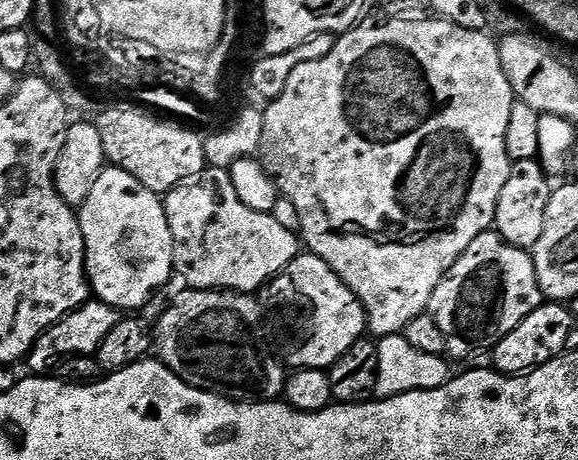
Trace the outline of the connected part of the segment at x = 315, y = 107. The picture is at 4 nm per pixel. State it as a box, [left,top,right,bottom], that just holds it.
[259,17,514,336]

